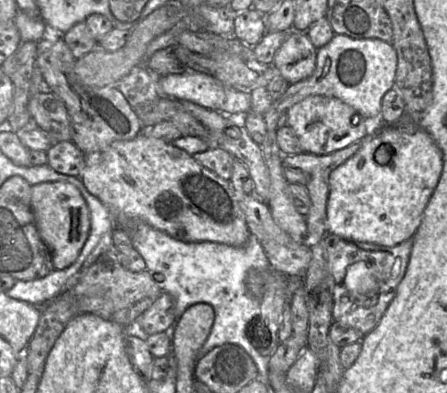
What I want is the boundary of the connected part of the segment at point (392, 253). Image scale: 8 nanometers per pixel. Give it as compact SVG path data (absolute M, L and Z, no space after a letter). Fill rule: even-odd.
M327 233L324 237L328 267L334 279L333 322L352 327L363 335L372 331L394 299L410 258L413 240L393 247L355 243Z

